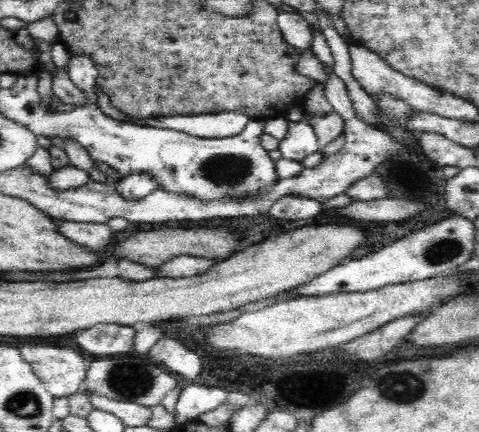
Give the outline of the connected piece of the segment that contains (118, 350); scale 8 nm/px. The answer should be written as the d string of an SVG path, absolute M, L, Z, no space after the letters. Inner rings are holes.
M99 323L75 331L75 342L95 358L113 358L133 352L135 328L113 323Z

